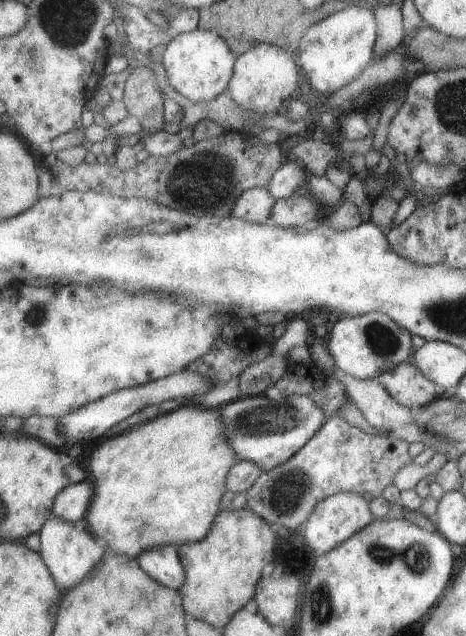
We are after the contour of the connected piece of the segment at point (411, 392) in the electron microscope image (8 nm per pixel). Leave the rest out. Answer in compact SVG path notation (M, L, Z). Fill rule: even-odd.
M410 362L388 369L380 375L379 381L396 403L408 408L412 405L428 405L438 397L440 391Z

